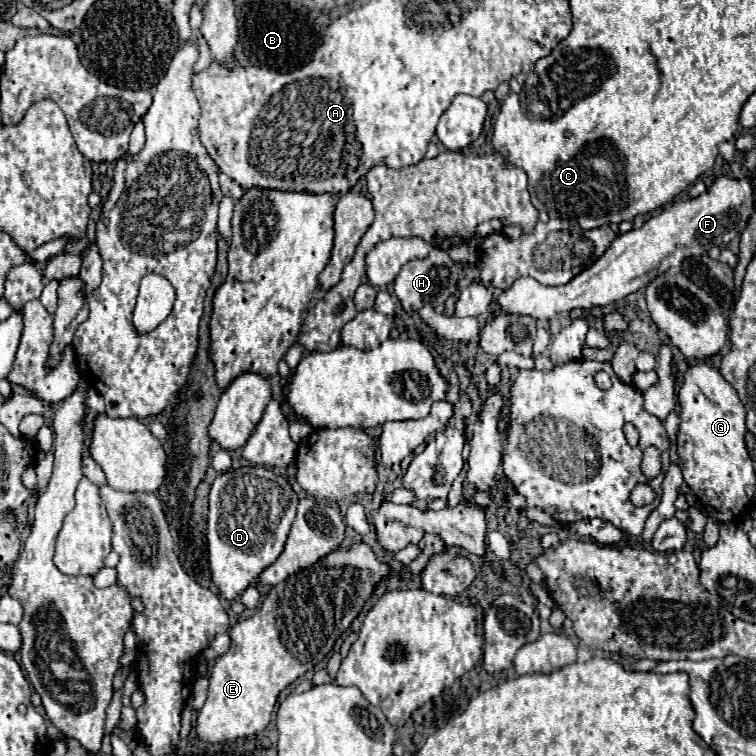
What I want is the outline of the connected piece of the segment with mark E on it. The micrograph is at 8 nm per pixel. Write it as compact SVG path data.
M358 543L352 545L348 551L332 551L326 559L322 559L322 563L316 563L314 567L304 569L298 575L288 577L284 583L272 587L256 613L248 619L238 621L228 631L232 647L228 649L228 653L218 657L214 667L210 669L208 697L196 717L198 739L206 743L222 743L262 731L270 723L278 693L330 653L334 641L350 627L364 601L372 595L376 583L388 573L390 567L378 561L374 551L366 543Z

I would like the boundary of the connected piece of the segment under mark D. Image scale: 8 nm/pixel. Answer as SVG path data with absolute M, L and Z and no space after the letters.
M240 467L218 475L208 495L208 563L212 583L228 601L240 597L260 573L282 553L292 521L296 517L298 495L286 481L266 467Z

